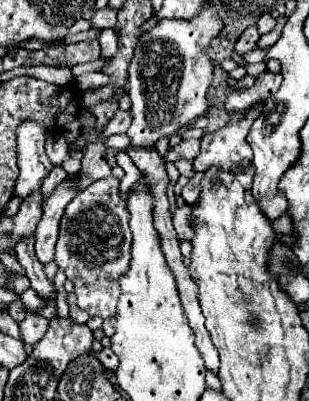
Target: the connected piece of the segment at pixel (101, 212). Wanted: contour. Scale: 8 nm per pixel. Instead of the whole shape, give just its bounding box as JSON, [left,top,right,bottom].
[55,177,131,319]

